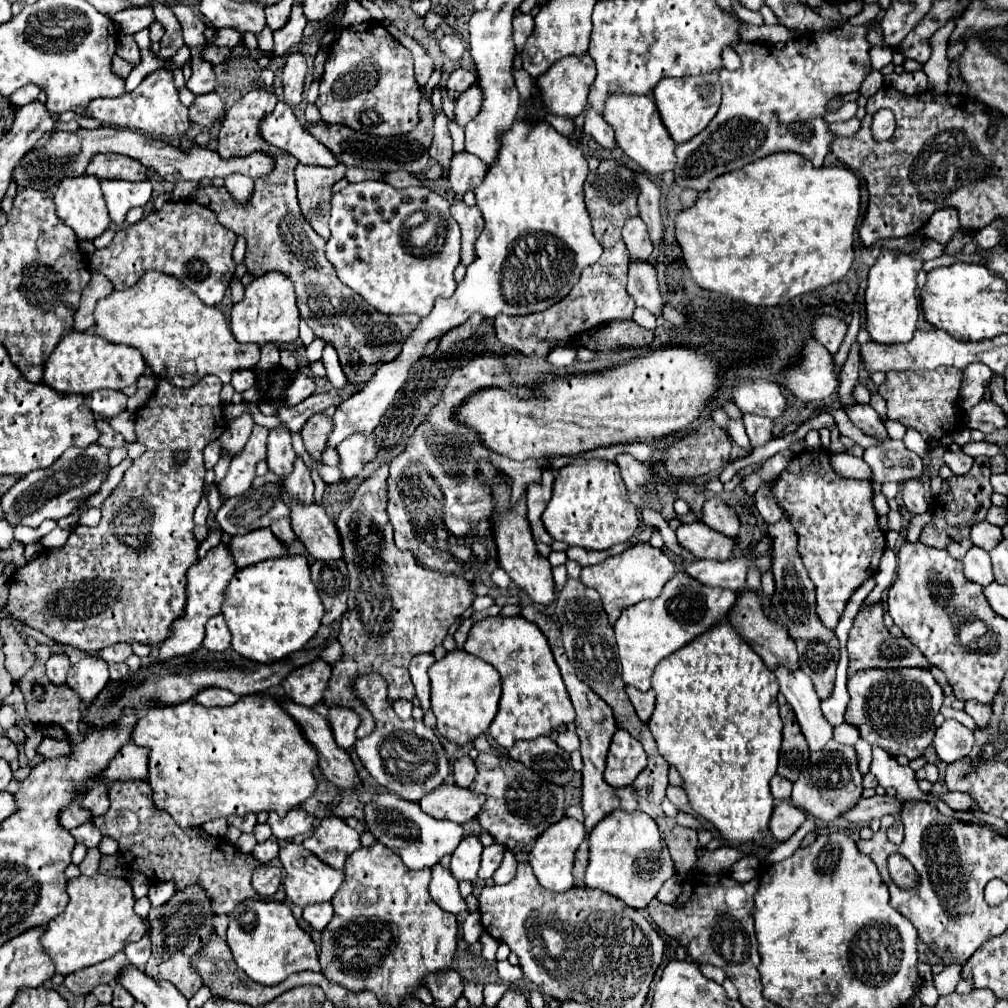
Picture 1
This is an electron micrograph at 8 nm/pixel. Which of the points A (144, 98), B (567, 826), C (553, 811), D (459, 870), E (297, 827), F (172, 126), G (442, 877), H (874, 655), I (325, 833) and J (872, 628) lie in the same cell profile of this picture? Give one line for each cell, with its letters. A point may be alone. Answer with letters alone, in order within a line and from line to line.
A F
B
C
D
E
G
H J
I

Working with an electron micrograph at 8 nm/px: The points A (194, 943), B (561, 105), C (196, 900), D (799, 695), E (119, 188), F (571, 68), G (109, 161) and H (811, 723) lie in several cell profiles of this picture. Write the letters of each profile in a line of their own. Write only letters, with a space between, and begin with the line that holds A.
A C
B F
D H
E
G

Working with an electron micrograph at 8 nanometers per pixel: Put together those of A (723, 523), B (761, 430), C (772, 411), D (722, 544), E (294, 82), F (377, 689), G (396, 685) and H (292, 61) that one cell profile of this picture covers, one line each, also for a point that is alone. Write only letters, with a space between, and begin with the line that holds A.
A
B
C
D
E H
F
G

